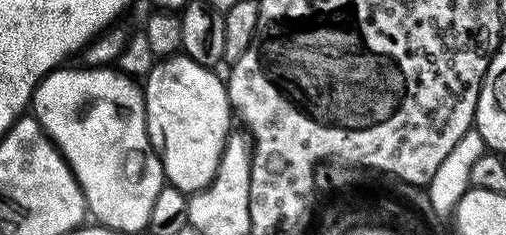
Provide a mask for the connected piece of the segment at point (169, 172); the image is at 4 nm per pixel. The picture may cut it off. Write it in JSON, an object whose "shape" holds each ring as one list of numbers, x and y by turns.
{"shape":[[179,53,155,62,144,79,150,144,162,162,165,182,187,193,203,191,213,182,232,132,230,99,218,73]]}

